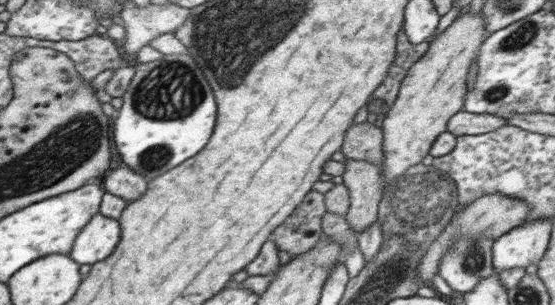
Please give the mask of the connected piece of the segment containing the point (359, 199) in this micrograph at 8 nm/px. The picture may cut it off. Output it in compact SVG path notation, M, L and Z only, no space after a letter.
M345 159L342 184L349 192L349 208L345 220L351 231L368 229L377 218L377 205L385 186L380 166L363 160Z

